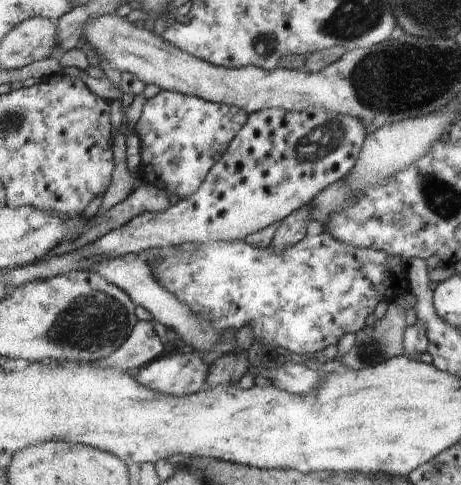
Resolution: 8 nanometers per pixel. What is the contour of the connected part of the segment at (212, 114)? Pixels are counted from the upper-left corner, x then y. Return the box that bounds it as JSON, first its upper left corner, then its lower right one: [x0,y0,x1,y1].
[138,89,248,200]

